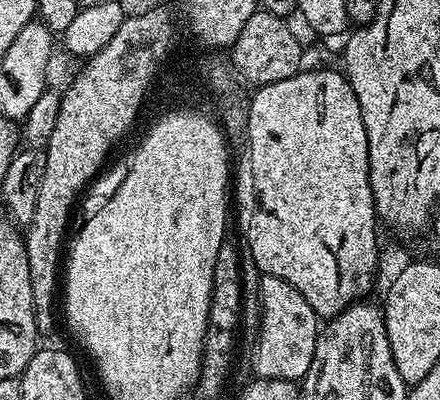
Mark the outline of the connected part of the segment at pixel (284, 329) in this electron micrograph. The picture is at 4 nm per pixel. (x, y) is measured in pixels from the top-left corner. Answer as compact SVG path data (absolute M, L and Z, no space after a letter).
M263 275L260 279L257 298L259 298L260 307L263 308L263 314L259 317L259 342L255 345L254 376L276 377L298 382L309 371L309 363L313 363L313 351L321 328L320 318L315 316L313 307L309 307L305 295L301 295L297 287L285 283L285 279Z

